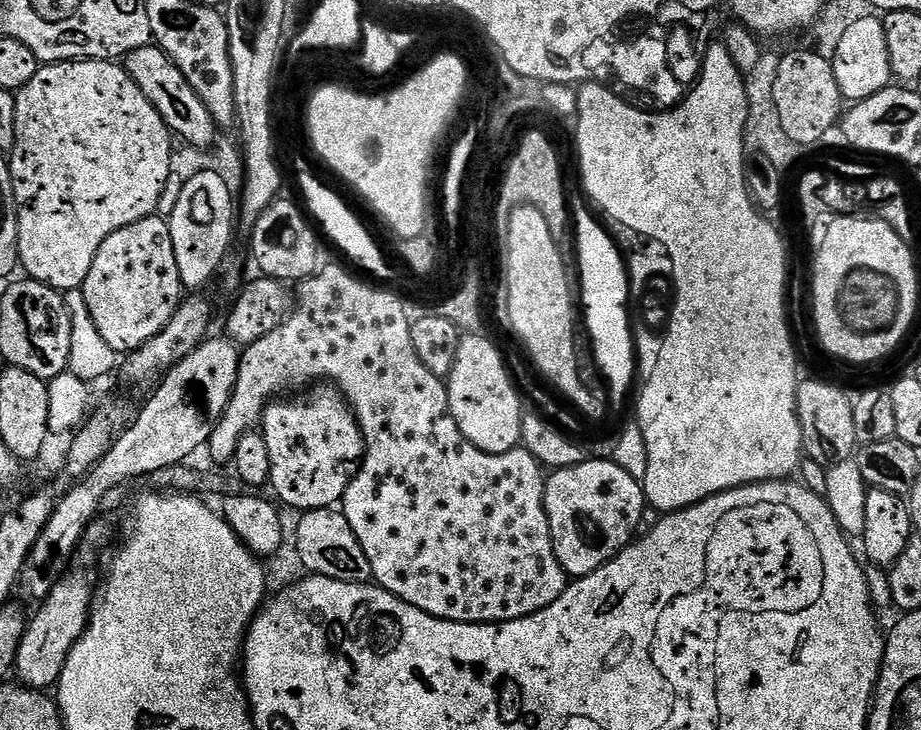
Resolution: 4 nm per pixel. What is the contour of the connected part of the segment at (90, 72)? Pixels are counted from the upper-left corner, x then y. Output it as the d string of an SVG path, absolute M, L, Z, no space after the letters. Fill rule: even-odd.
M65 60L62 64L44 64L36 71L34 78L30 78L27 86L15 93L15 98L14 138L16 141L12 144L7 161L16 199L19 267L28 271L25 272L27 279L37 280L61 294L67 294L83 289L86 274L90 274L90 266L94 266L94 254L98 254L98 246L102 246L102 242L106 242L106 238L110 238L114 230L122 230L122 226L130 226L156 212L158 202L162 198L162 190L166 190L166 182L174 176L172 173L174 133L162 118L162 114L154 110L150 98L146 98L146 94L138 90L138 82L130 78L127 67L123 63L111 60Z

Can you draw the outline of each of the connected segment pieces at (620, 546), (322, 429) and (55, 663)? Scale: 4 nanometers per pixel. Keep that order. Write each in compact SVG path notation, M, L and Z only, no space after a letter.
M585 458L578 466L555 469L545 479L544 505L554 554L569 577L579 578L598 570L632 543L646 501L643 483L630 478L611 458Z
M309 391L307 394L299 397L299 400L301 399L300 404L280 404L284 402L273 402L269 404L268 407L264 409L262 417L262 431L266 438L266 446L270 449L270 488L276 491L277 497L275 496L275 499L279 501L281 505L289 504L292 508L300 508L299 511L301 513L318 510L319 508L336 508L337 505L343 501L346 490L352 481L352 477L355 476L356 471L360 469L360 462L364 458L364 435L358 426L356 416L348 406L348 401L340 394L335 394L336 396L323 396L320 392L311 392L312 391Z
M76 570L67 572L37 607L40 609L31 613L28 629L20 640L14 676L23 687L52 690L59 685L70 650L74 650L74 646L87 630L93 607L94 584L92 588L91 574Z

